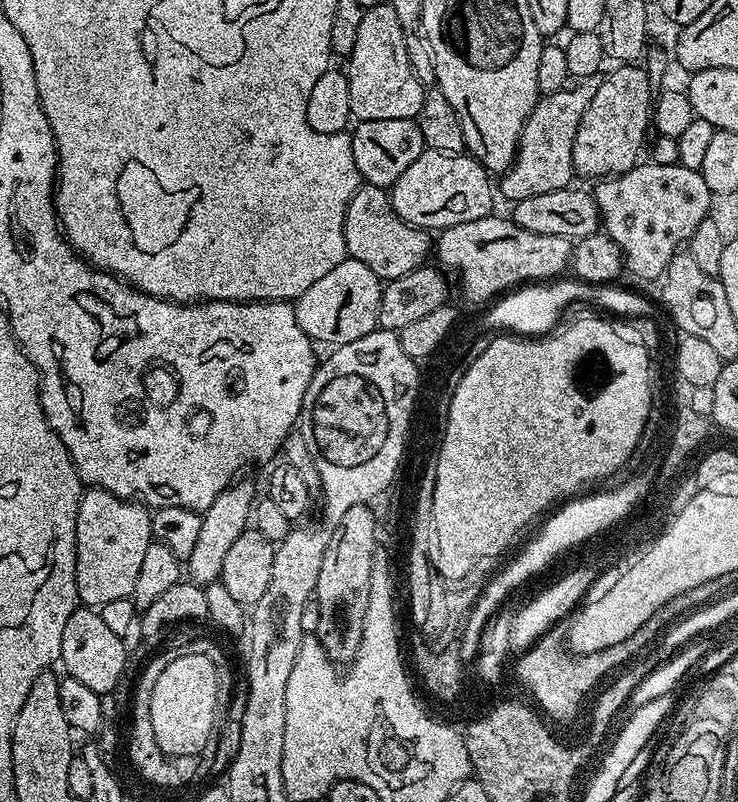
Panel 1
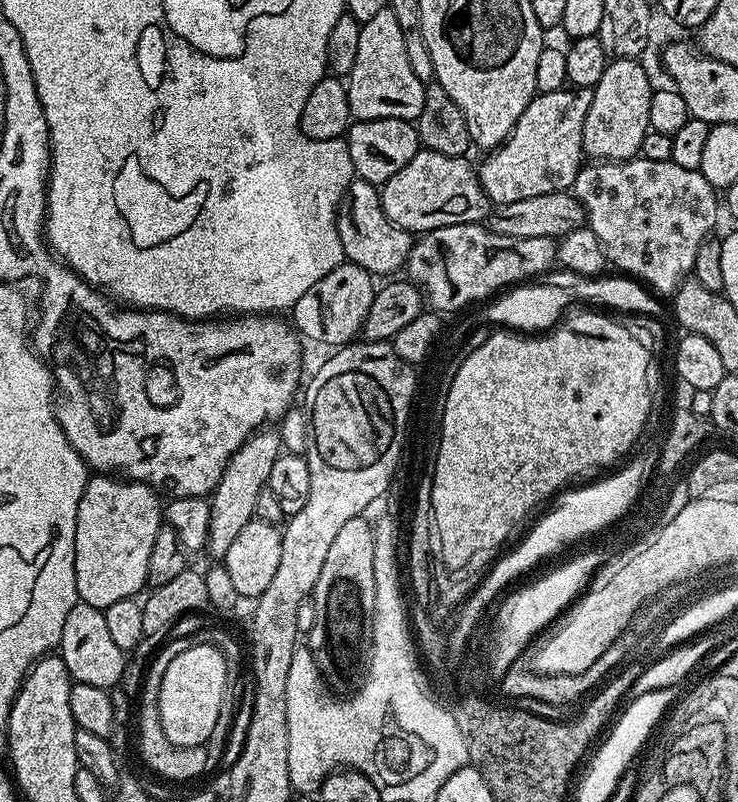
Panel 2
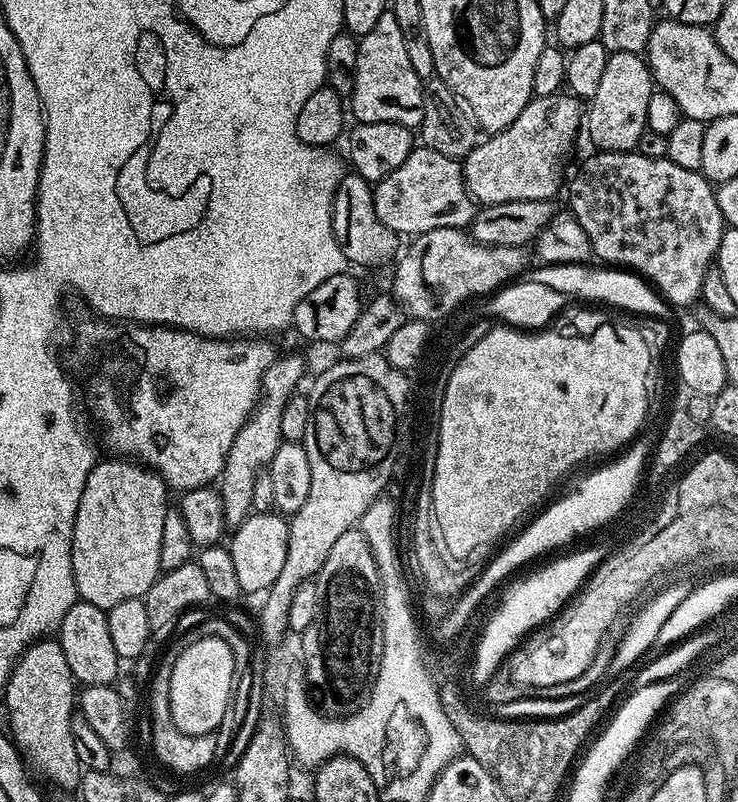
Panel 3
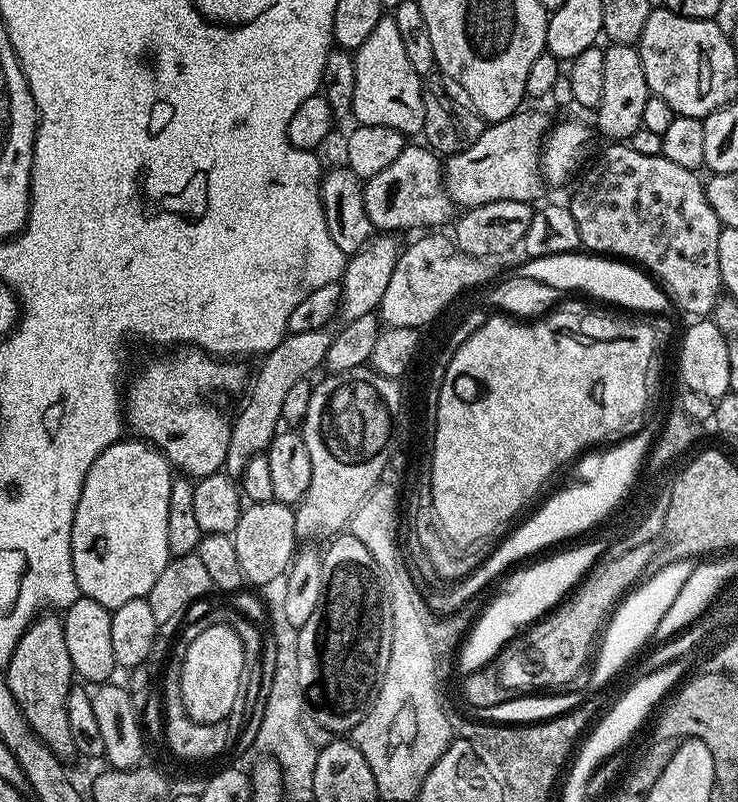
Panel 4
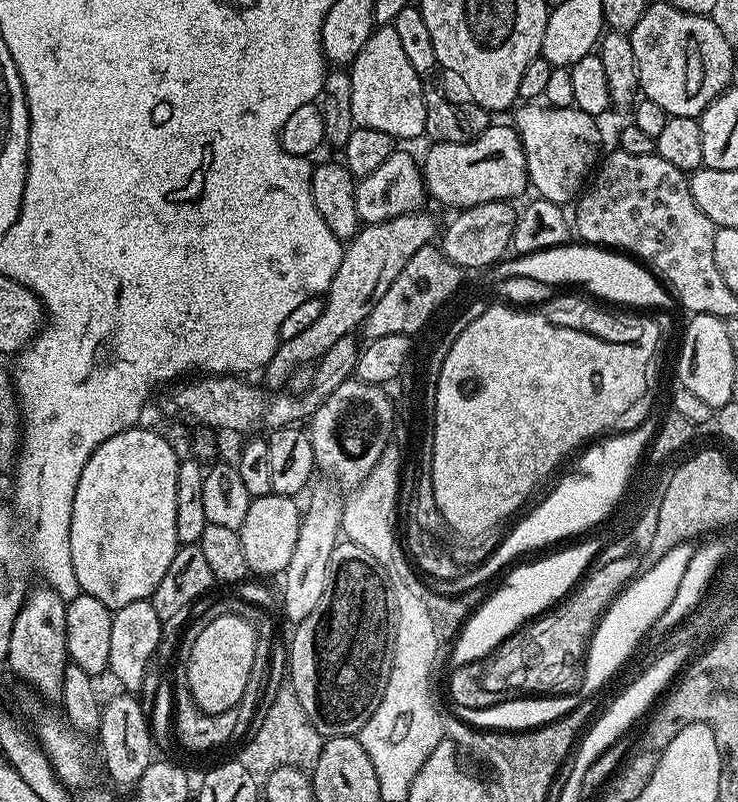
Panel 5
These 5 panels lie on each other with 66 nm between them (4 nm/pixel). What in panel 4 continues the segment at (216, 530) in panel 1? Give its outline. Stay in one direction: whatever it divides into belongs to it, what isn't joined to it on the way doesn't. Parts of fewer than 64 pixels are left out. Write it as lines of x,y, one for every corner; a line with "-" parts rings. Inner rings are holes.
328,328
293,332
285,336
284,341
259,361
260,369
256,372
256,381
252,384
252,393
244,404
244,409
231,421
232,433
230,446
224,459
223,471
229,476
238,478
252,456
267,453
270,442
275,438
282,421
282,402
286,394
294,386
294,382
305,379
311,368
320,368
326,358
326,350
330,350
333,333

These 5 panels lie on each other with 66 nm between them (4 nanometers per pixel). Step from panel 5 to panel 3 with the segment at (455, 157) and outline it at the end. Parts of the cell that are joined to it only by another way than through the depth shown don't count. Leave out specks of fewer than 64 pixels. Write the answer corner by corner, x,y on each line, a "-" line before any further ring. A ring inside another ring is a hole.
557,94
555,96
537,96
533,95
531,102
522,110
522,114
518,114
518,118
514,118
514,122
510,122
510,126
506,126
501,132
493,132
485,135
475,146
470,150
468,156
463,157
462,167
464,169
464,181
468,187
468,193
472,195
473,200
477,205
485,206
489,204
498,204
504,202
534,202
535,200
552,200
556,195
561,195
562,185
565,183
566,175
564,176
564,159
568,156
568,151
572,148
572,143
576,140
576,135
581,135
582,121
586,116
586,108
582,103
581,97
571,94

